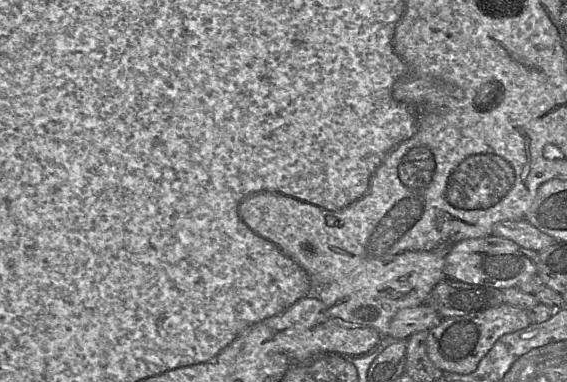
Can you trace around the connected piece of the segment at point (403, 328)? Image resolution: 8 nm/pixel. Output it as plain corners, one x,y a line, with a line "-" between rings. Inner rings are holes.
427,304
403,308
394,315
389,335
397,340
408,339
414,333
428,331
441,320
439,314

